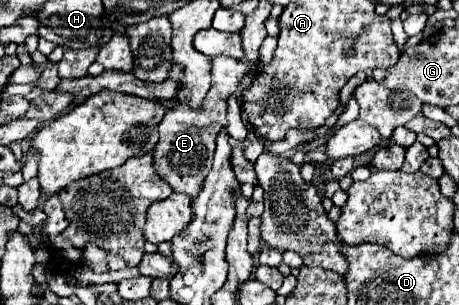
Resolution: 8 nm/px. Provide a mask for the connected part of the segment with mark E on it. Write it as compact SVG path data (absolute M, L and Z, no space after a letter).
M216 56L212 60L212 88L208 90L200 110L186 106L186 102L176 102L166 112L166 126L158 126L160 140L154 148L154 168L172 186L174 192L188 194L192 200L198 196L202 182L212 166L212 156L216 148L216 136L226 128L226 102L238 90L240 80L254 68L254 62L234 60L226 56Z

